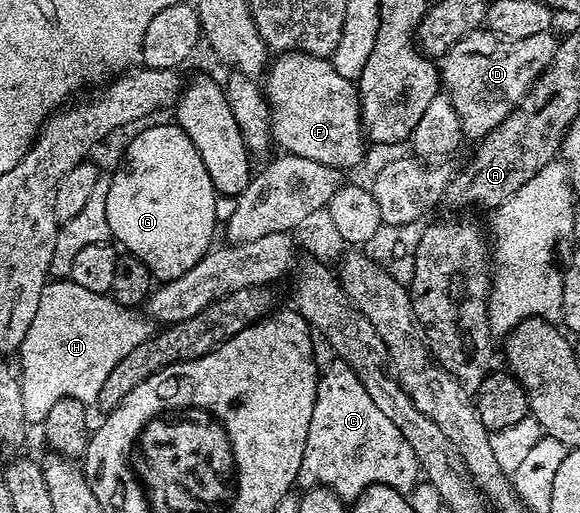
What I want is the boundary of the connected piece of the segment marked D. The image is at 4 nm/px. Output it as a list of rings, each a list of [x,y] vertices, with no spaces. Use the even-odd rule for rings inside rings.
[[[489,30],[460,38],[440,60],[440,84],[460,118],[463,137],[481,141],[526,97],[542,71],[554,60],[556,40],[550,32],[532,38],[506,40]]]

